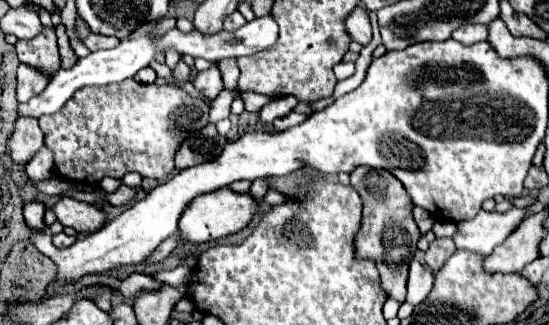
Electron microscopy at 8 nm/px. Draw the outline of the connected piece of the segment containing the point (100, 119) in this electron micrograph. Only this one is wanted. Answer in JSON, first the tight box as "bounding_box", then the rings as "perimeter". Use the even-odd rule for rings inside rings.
{"bounding_box":[38,79,208,185],"perimeter":[[[126,79],[118,85],[86,85],[66,101],[66,105],[54,113],[38,119],[44,133],[46,147],[54,153],[54,173],[74,183],[96,185],[104,177],[122,179],[126,173],[136,171],[148,179],[166,179],[174,171],[174,155],[190,129],[202,129],[208,125],[208,103],[190,97],[184,89],[174,85],[144,85],[134,79]]]}

